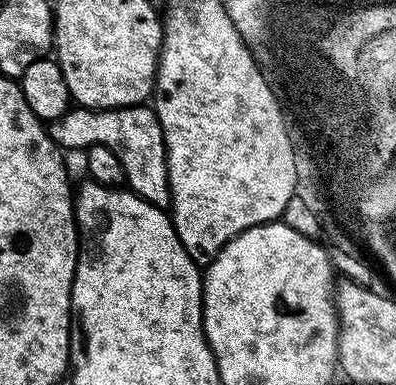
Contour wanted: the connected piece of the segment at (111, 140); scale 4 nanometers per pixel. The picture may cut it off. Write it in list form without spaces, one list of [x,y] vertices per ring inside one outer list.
[[[138,105],[135,107],[79,107],[70,106],[69,112],[63,117],[52,120],[48,124],[49,136],[57,140],[62,148],[81,147],[87,149],[91,145],[107,145],[115,157],[119,157],[119,162],[123,164],[125,183],[128,190],[134,195],[145,199],[149,203],[155,204],[162,209],[168,208],[171,203],[169,194],[169,166],[165,160],[165,138],[163,129],[159,125],[157,112],[149,105]]]

